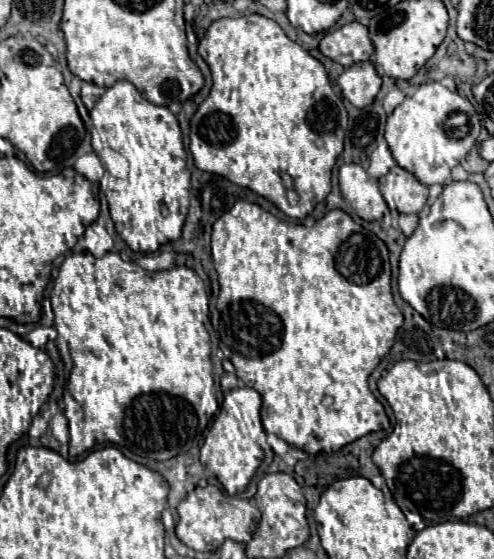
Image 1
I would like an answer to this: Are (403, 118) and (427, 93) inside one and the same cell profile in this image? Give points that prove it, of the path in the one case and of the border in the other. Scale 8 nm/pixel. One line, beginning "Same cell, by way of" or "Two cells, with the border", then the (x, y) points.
Same cell, by way of (424, 110)

